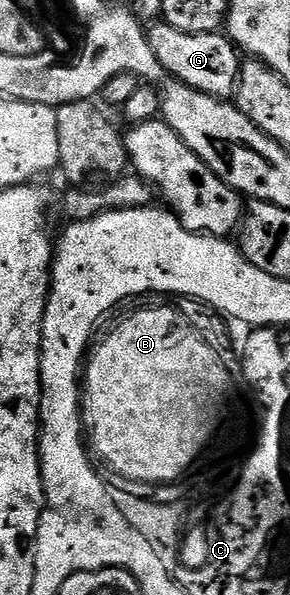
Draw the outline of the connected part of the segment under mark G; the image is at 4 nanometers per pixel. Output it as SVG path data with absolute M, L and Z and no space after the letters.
M164 23L150 24L147 36L151 51L155 51L155 59L159 59L168 76L212 97L229 99L234 96L239 76L239 53L228 36L220 32L188 33Z

